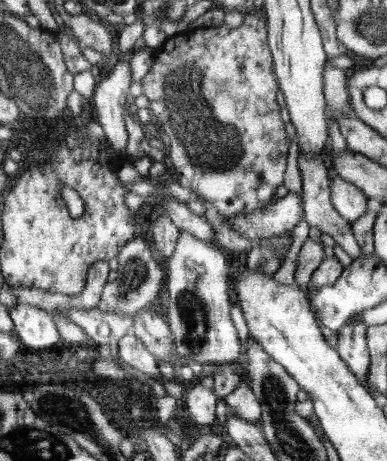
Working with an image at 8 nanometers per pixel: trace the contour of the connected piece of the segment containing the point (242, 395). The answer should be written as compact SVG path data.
M240 372L238 387L234 392L230 392L224 401L228 410L231 410L235 416L258 424L262 414L262 405L252 394L250 381L245 374Z

